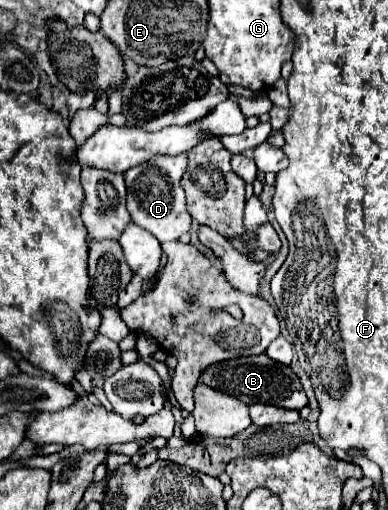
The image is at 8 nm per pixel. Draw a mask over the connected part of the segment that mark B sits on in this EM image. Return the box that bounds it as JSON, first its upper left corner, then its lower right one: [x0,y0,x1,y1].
[199,353,307,411]

